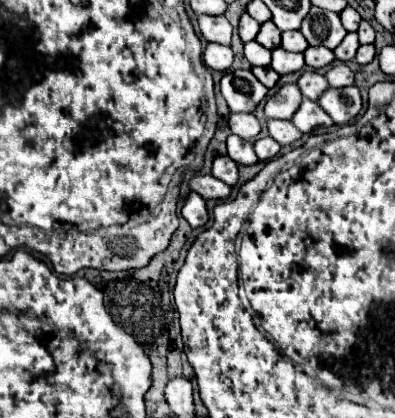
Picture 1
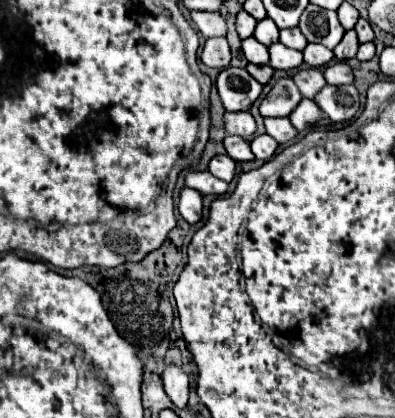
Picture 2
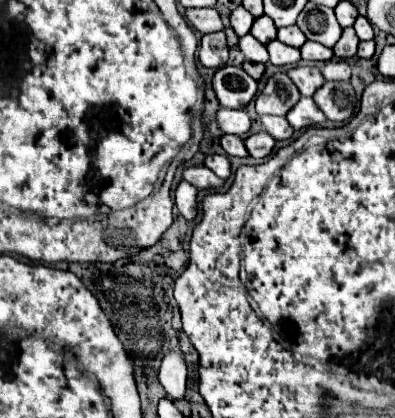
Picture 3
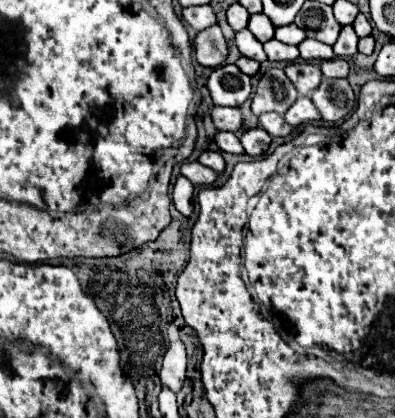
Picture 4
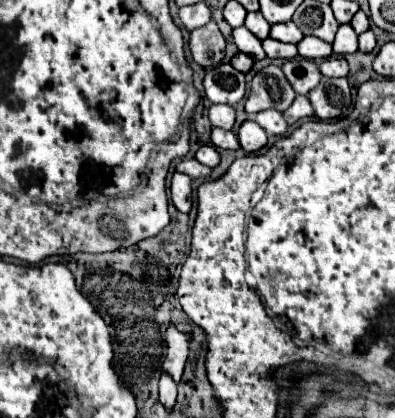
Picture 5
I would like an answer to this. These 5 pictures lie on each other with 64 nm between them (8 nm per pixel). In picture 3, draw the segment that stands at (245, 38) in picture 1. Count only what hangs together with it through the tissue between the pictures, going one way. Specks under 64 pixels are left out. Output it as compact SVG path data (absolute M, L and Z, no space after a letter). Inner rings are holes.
M240 6L240 8L236 8L236 12L232 12L230 20L232 20L234 32L236 32L238 36L244 36L244 34L250 32L252 22L254 22L254 16L252 16L248 10L244 10L244 8Z

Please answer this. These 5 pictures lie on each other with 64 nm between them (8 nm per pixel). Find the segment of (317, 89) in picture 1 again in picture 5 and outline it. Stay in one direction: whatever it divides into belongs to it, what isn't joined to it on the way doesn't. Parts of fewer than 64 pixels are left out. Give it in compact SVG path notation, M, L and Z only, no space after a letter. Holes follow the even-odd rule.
M294 58L284 62L282 66L288 82L292 84L292 88L296 90L296 94L308 94L312 88L318 86L322 74L318 70L318 66L312 60L306 58Z

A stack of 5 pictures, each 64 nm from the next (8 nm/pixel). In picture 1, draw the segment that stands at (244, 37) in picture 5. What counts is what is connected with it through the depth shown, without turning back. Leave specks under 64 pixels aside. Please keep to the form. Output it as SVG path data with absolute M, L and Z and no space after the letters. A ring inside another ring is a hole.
M248 42L248 44L244 46L244 56L246 56L246 60L248 60L252 66L268 68L270 62L272 62L270 52L268 52L264 46L260 46L258 42Z

